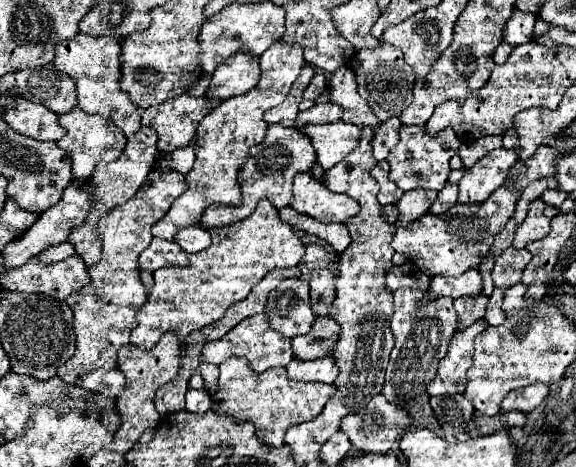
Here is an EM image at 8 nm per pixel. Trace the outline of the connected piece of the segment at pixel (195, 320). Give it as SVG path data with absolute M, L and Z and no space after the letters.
M267 198L257 204L249 218L213 228L211 238L213 244L209 250L191 254L189 266L165 266L153 274L155 284L147 302L137 312L139 324L131 332L131 344L149 350L167 330L173 330L179 340L185 340L189 332L217 322L231 304L247 298L251 288L267 272L273 268L297 266L305 254L303 240L293 232L293 226L281 222L279 210Z

